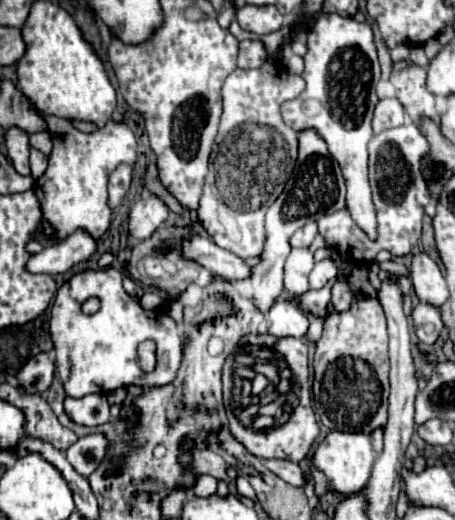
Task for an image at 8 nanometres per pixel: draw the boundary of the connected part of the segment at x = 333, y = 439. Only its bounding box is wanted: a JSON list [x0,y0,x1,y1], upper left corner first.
[312,431,376,493]

